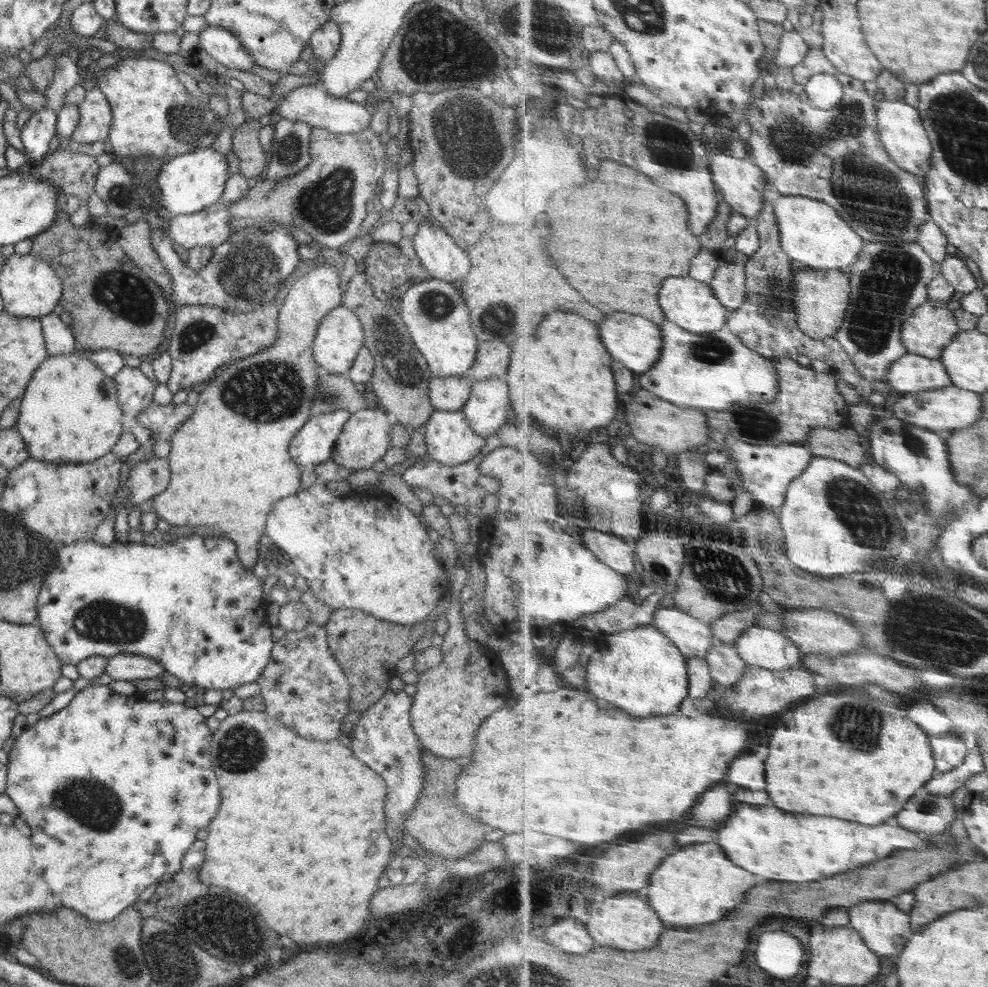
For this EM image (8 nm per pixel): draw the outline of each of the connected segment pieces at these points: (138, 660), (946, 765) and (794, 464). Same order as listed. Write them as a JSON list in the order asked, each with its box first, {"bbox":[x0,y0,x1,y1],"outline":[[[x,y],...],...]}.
[{"bbox":[105,654,165,680],"outline":[[[118,654],[107,660],[105,673],[113,680],[160,679],[165,670],[154,659],[139,655]]]},{"bbox":[931,732,970,774],"outline":[[[952,732],[931,738],[934,740],[934,754],[937,757],[936,774],[948,773],[967,762],[970,748],[966,746],[964,738]]]},{"bbox":[724,436,818,513],"outline":[[[734,436],[726,441],[724,448],[739,468],[739,476],[746,490],[749,490],[756,500],[756,508],[772,510],[778,513],[786,502],[791,484],[809,468],[810,463],[818,458],[816,452],[804,443],[788,443],[780,445],[755,445],[745,440],[736,440]]]}]

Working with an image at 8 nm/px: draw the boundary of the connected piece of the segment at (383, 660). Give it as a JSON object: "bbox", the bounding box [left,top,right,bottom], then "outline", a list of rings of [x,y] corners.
{"bbox":[324,609,428,712],"outline":[[[335,609],[324,625],[327,632],[327,641],[330,653],[334,660],[338,661],[344,671],[349,684],[351,697],[349,700],[349,712],[364,712],[368,707],[378,702],[389,689],[389,681],[394,677],[394,667],[404,655],[402,642],[416,642],[417,625],[422,626],[428,620],[420,624],[398,625],[373,618],[358,609]]]}

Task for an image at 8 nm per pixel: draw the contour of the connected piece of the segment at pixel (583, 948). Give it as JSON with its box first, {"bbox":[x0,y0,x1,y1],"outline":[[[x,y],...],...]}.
{"bbox":[548,918,596,954],"outline":[[[576,918],[554,924],[548,932],[548,942],[572,954],[586,954],[596,948],[596,940],[590,936],[586,924]]]}

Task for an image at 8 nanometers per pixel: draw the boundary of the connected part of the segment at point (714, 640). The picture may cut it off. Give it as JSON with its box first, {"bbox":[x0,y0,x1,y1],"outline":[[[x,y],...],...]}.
{"bbox":[651,604,720,659],"outline":[[[672,604],[659,608],[651,625],[657,626],[669,636],[688,658],[706,659],[712,648],[720,643],[711,623],[700,620]]]}

